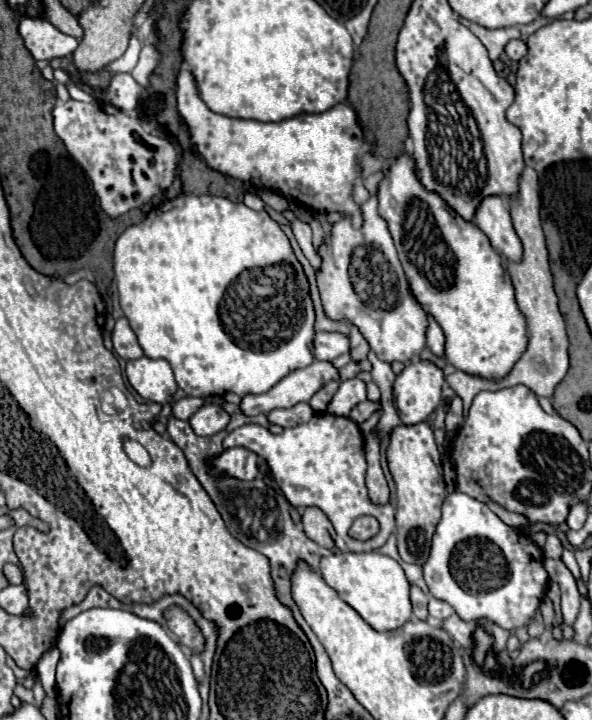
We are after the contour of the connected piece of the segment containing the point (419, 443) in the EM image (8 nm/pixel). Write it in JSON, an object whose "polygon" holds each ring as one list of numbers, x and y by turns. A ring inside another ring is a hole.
{"polygon":[[428,422,418,424,400,424,390,432,390,444,386,448,386,460,390,474,396,484,396,538,398,552,404,562,414,562,418,566,424,564,430,552,430,540,434,528,440,520,440,508,446,498,446,484,442,478,440,452]]}

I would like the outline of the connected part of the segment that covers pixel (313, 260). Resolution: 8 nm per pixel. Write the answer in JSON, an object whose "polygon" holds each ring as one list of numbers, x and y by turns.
{"polygon":[[292,218,292,232,294,232,294,236,296,236,296,240,298,240,298,246,302,248,304,256,308,258,308,262,310,262,314,268,318,268,318,266,320,266,320,258,316,256,314,246,312,246,312,230,310,230,310,226,308,226,306,222,298,220,298,218]]}

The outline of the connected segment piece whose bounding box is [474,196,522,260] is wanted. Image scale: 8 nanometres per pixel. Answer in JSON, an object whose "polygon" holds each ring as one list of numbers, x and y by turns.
{"polygon":[[500,196,482,198,474,212,474,224,490,238,494,250,498,250,508,260,520,260,522,244,512,226,510,212]]}

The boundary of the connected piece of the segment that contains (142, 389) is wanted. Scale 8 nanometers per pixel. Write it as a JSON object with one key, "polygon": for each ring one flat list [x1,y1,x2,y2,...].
{"polygon":[[146,356,126,362,130,386,144,398,156,404,168,404,176,392,176,380,166,360,150,360]]}

